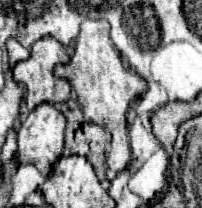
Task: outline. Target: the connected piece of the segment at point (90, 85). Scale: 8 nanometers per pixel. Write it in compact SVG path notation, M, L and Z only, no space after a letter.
M84 20L80 36L76 40L76 52L68 64L58 64L54 74L70 82L70 86L78 94L78 104L84 112L84 120L90 124L104 126L112 134L112 144L108 150L108 168L114 172L122 172L132 162L128 128L126 128L126 112L130 104L148 90L146 80L142 80L136 72L126 70L120 62L120 54L110 40L110 24L106 20Z

